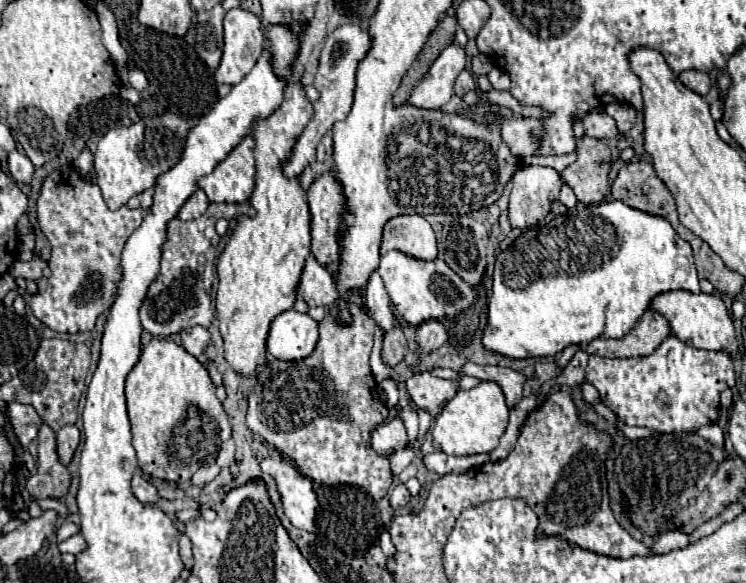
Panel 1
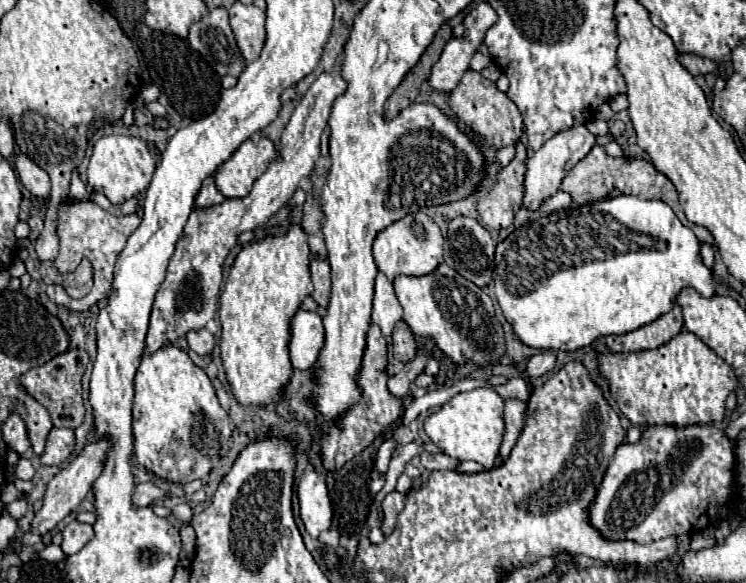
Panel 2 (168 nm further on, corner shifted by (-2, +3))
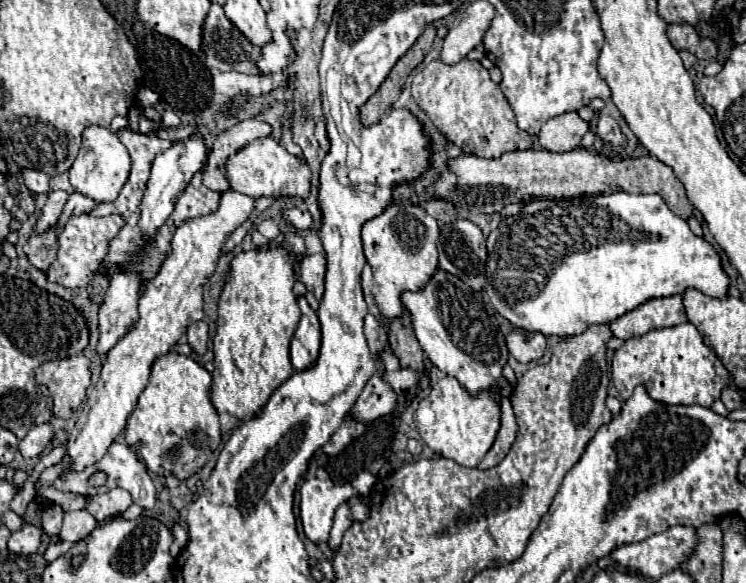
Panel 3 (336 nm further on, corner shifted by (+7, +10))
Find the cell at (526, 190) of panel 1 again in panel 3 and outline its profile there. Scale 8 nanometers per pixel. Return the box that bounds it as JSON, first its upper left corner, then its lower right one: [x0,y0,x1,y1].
[538,112,588,152]

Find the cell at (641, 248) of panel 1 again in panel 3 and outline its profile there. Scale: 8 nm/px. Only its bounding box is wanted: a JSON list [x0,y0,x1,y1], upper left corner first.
[486,192,730,336]

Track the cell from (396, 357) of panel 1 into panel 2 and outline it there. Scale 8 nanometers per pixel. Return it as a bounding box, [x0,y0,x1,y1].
[393,321,417,363]

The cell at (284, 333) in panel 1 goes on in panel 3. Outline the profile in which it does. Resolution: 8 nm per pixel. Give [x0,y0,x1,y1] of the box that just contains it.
[290,296,320,370]

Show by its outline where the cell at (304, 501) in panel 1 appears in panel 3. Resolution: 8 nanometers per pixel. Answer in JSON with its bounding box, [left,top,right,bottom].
[300,478,356,544]

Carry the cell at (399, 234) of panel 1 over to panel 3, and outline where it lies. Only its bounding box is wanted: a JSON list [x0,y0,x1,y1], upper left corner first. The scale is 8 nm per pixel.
[362,206,440,320]

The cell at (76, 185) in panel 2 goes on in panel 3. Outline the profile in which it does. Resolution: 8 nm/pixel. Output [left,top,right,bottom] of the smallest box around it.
[34,190,68,232]

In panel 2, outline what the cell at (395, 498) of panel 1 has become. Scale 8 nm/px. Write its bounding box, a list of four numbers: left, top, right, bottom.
[381,491,405,535]

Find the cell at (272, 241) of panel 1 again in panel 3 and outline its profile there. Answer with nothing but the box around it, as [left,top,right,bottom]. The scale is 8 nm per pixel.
[210,246,300,420]

